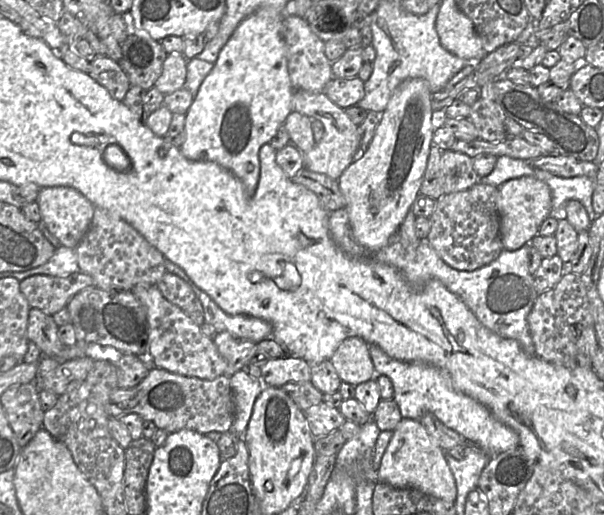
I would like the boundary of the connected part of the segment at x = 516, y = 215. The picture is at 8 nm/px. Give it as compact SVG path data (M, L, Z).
M523 176L506 181L498 187L496 204L500 217L500 234L504 249L514 251L538 235L542 222L552 212L550 187L534 176Z

